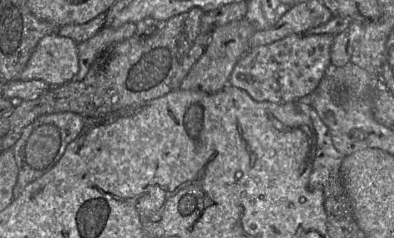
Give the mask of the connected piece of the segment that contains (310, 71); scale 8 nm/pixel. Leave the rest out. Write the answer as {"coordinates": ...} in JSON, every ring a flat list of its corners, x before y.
{"coordinates":[[292,34,271,44,249,49,236,63,229,85,247,92,255,101,286,103,309,96,317,88,330,64,334,36]]}

